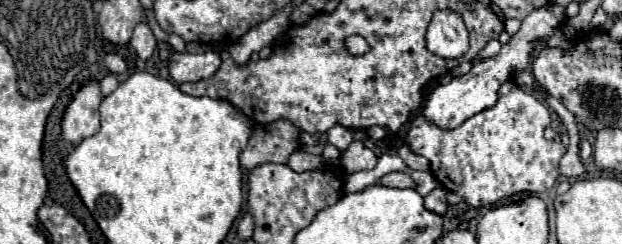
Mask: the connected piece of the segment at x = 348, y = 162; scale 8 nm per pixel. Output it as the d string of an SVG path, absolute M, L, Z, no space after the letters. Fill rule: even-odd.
M352 141L350 147L342 153L342 167L346 173L358 173L358 171L370 171L376 167L376 153L368 147L364 147L360 141Z

